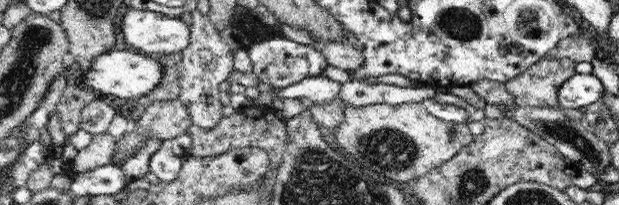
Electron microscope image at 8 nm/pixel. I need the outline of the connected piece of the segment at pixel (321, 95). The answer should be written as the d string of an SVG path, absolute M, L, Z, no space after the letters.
M324 75L314 77L306 77L302 81L298 81L294 85L284 87L284 89L272 88L270 91L274 93L277 99L296 99L306 97L313 104L325 104L331 102L339 95L341 83L332 81Z

